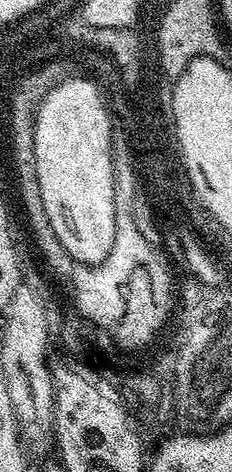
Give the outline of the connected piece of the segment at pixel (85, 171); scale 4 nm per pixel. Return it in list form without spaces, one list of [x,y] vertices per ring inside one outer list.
[[[69,78],[69,79],[62,79],[61,82],[57,83],[55,86],[52,86],[48,93],[45,94],[44,100],[41,99],[39,101],[39,108],[36,111],[36,125],[32,127],[32,137],[34,138],[34,154],[36,155],[37,160],[37,174],[38,174],[38,186],[40,187],[40,193],[42,194],[42,206],[46,210],[46,218],[50,222],[50,226],[54,230],[54,234],[58,238],[58,242],[62,242],[62,246],[66,250],[66,254],[72,256],[73,261],[76,264],[86,264],[86,265],[93,265],[93,264],[100,264],[102,261],[107,258],[110,254],[110,246],[114,242],[114,234],[116,233],[115,228],[115,174],[113,170],[110,168],[109,160],[108,160],[108,129],[111,128],[111,124],[108,122],[108,119],[105,119],[104,116],[106,115],[101,110],[84,110],[84,106],[88,104],[88,94],[90,94],[90,90],[88,88],[93,84],[93,81],[88,78]]]

